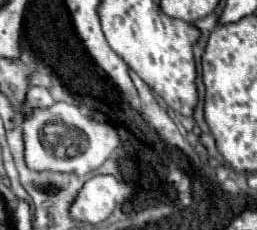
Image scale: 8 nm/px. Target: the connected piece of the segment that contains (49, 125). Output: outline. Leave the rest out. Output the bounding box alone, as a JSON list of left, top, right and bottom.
[22,103,120,175]

